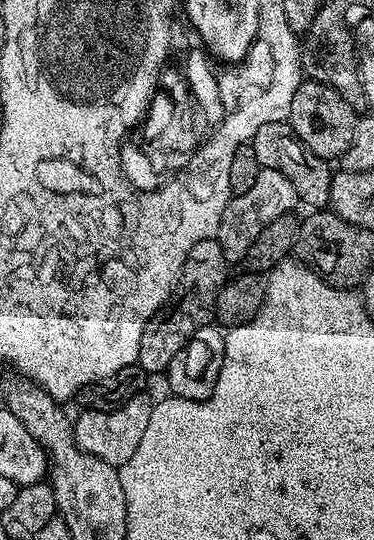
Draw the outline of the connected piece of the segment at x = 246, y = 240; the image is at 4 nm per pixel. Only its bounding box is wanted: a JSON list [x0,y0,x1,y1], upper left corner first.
[216,169,299,263]

